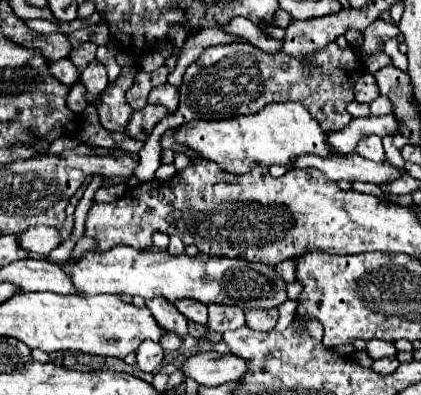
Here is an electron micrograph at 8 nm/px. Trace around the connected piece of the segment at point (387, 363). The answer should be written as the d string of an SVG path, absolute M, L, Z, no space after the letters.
M382 358L382 360L374 360L372 370L378 374L392 374L392 372L396 372L398 366L400 366L400 362L396 358Z

